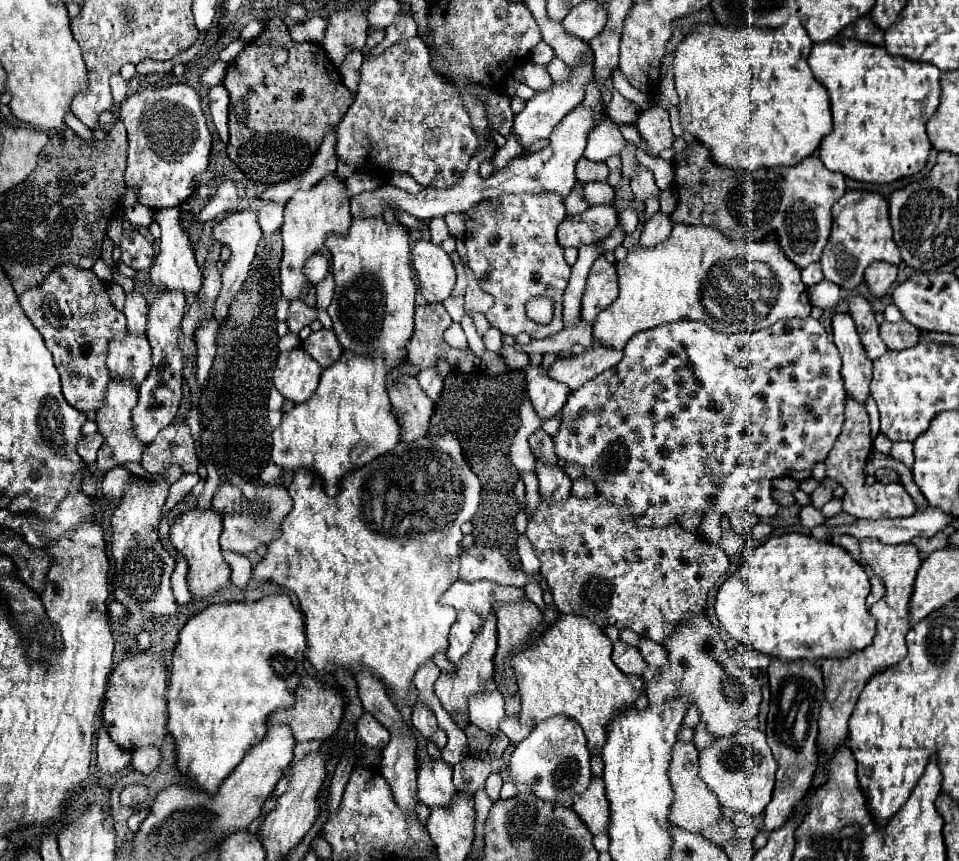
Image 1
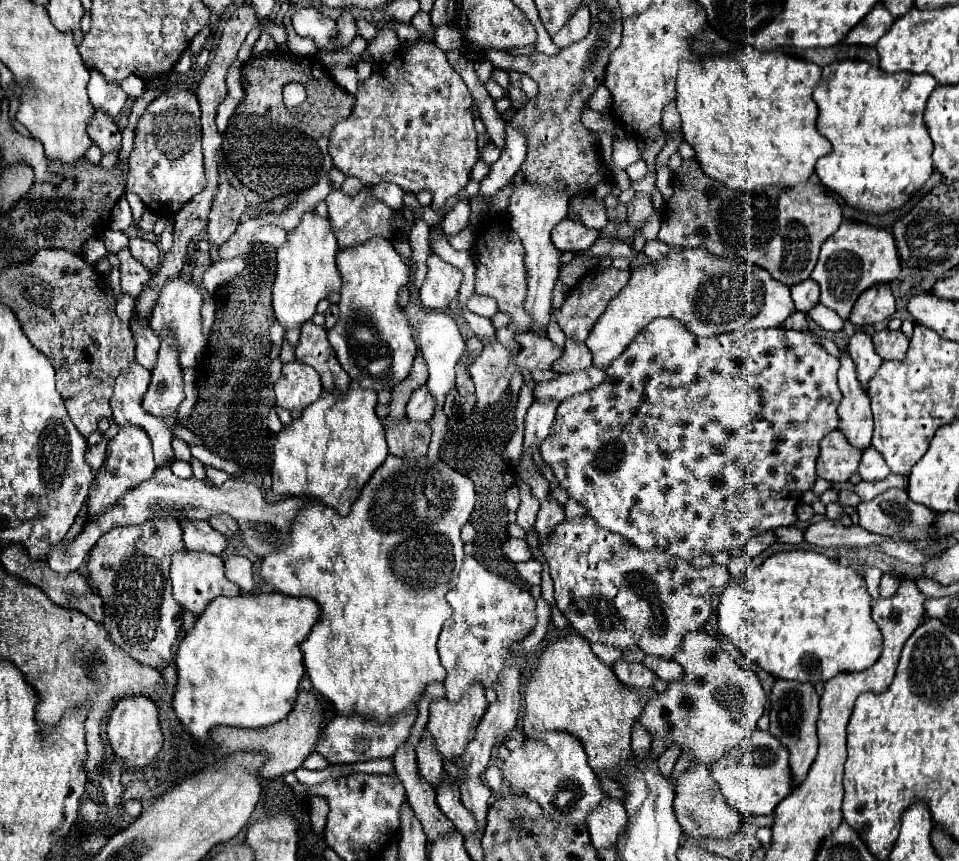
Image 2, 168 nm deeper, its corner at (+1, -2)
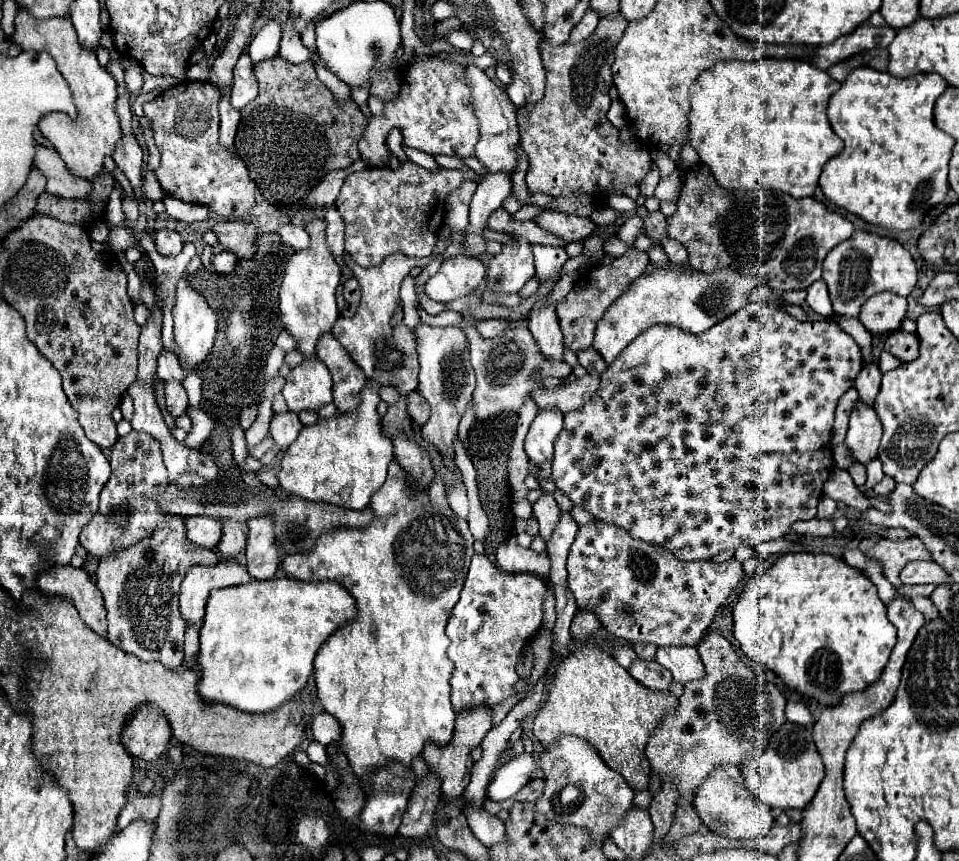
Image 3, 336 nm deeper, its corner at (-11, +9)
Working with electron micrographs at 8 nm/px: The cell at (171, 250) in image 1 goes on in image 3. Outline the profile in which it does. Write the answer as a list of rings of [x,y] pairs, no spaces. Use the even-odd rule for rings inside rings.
[[[195,255],[184,271],[179,283],[177,283],[177,297],[175,297],[175,305],[173,305],[173,321],[175,321],[175,345],[177,345],[177,355],[187,363],[187,365],[199,365],[201,361],[205,361],[209,349],[213,347],[215,335],[217,335],[217,315],[215,311],[209,307],[207,299],[197,293],[189,281],[187,275],[193,273],[202,267],[201,258]]]

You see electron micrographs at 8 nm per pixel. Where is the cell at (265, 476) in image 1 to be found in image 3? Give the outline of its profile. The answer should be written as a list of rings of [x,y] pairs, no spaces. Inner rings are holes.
[[[271,465],[271,467],[267,467],[265,471],[259,471],[257,477],[259,477],[261,481],[265,481],[265,485],[269,485],[271,489],[277,489],[277,487],[279,487],[277,471],[279,471],[279,467],[277,467],[277,465]]]

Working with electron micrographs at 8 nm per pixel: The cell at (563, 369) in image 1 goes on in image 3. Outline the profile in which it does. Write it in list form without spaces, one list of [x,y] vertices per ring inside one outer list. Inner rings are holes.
[[[587,373],[581,379],[575,379],[573,383],[567,385],[559,385],[553,389],[541,387],[537,389],[537,393],[531,393],[531,397],[535,399],[539,409],[545,407],[557,407],[563,413],[581,409],[581,405],[585,405],[585,401],[589,401],[589,397],[599,389],[599,381],[601,375],[599,373]]]

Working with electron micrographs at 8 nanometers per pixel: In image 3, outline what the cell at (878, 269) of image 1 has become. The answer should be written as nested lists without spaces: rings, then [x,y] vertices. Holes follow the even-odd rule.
[[[889,291],[877,293],[869,297],[859,313],[859,321],[871,331],[871,333],[887,333],[901,327],[901,321],[907,313],[907,299],[897,297]]]

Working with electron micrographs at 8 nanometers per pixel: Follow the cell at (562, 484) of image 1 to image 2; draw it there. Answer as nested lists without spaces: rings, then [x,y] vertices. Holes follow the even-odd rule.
[[[547,498],[541,508],[539,508],[539,514],[537,514],[537,522],[535,522],[535,530],[539,534],[539,546],[543,544],[543,540],[553,532],[553,528],[557,524],[561,524],[565,520],[565,512],[563,508],[553,500],[553,498]]]

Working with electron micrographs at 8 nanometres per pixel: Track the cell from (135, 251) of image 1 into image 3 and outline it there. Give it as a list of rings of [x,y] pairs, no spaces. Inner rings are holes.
[[[161,229],[155,233],[155,245],[163,257],[175,257],[183,249],[183,237],[177,231]]]

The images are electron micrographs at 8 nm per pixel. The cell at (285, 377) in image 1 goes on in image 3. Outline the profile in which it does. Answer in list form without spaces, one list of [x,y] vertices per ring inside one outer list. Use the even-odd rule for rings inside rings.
[[[315,357],[305,359],[301,365],[291,369],[281,393],[289,405],[289,411],[317,411],[321,405],[331,403],[331,385],[327,365]]]

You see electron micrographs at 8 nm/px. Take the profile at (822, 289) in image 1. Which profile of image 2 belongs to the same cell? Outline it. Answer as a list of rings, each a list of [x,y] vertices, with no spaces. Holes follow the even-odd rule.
[[[817,304],[817,306],[809,312],[809,316],[815,320],[817,326],[821,326],[821,328],[827,330],[827,332],[839,332],[839,330],[843,330],[843,320],[837,316],[837,312],[825,308],[823,304]]]

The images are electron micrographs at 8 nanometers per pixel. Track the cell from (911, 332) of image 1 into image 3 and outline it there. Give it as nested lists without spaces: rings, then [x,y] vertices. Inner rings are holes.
[[[897,329],[885,339],[885,351],[889,351],[891,355],[899,357],[905,363],[909,363],[919,357],[919,341],[913,333]]]

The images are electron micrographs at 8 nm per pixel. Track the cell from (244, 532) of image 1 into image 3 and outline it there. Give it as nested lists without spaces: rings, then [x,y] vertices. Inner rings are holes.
[[[201,515],[187,517],[185,527],[187,527],[189,541],[207,549],[213,549],[223,535],[223,525],[221,525],[221,519],[217,517],[201,517]]]

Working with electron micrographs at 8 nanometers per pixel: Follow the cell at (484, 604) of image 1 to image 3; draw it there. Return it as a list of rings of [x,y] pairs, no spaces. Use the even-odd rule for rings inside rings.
[[[475,555],[471,559],[471,567],[465,579],[465,585],[461,589],[461,597],[451,611],[449,623],[447,623],[447,637],[451,639],[451,645],[447,649],[449,659],[455,665],[455,671],[451,675],[451,703],[455,711],[463,711],[477,705],[495,707],[503,699],[511,697],[513,685],[517,683],[515,673],[515,661],[519,653],[525,649],[525,645],[531,641],[531,637],[539,631],[541,619],[543,619],[543,593],[547,585],[543,579],[531,573],[503,573],[499,567],[495,567],[485,555]]]

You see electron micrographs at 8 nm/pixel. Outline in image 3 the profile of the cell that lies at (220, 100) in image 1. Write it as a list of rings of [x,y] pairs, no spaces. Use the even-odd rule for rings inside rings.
[[[243,53],[235,65],[235,83],[231,89],[231,105],[241,111],[249,101],[257,97],[257,79],[253,73],[253,61],[249,53]]]

